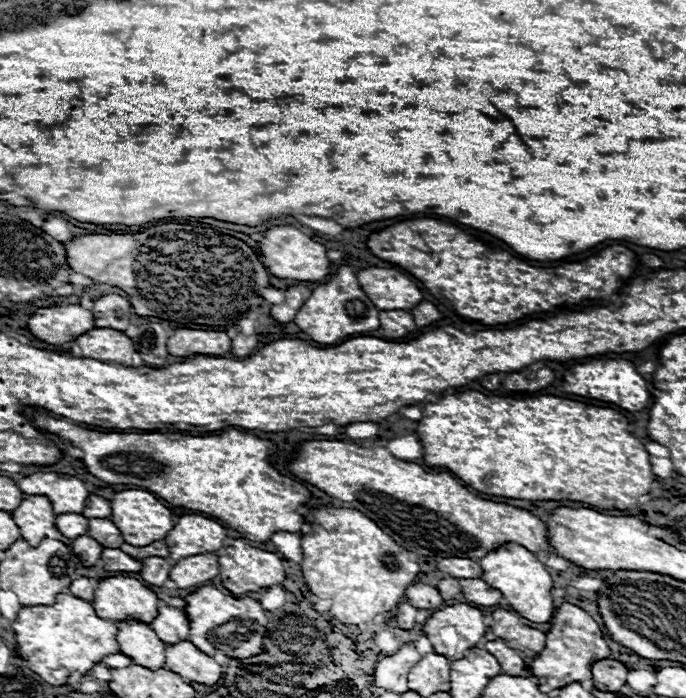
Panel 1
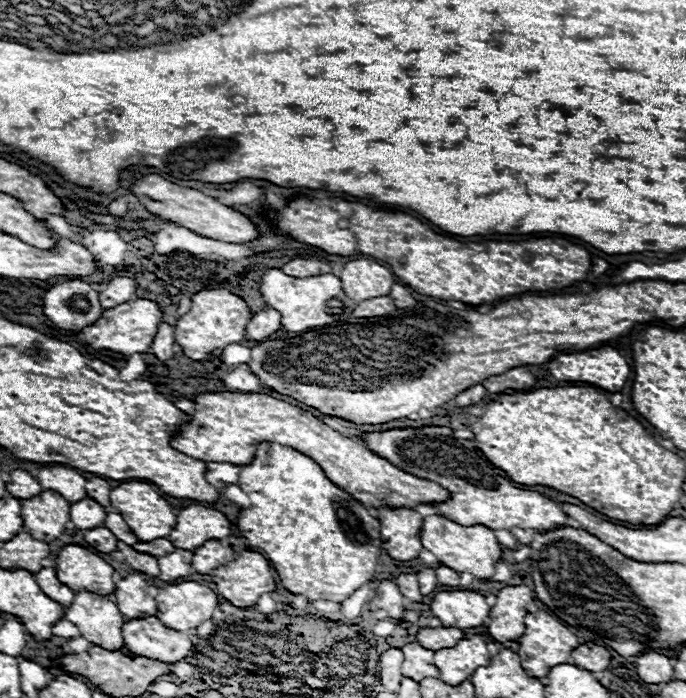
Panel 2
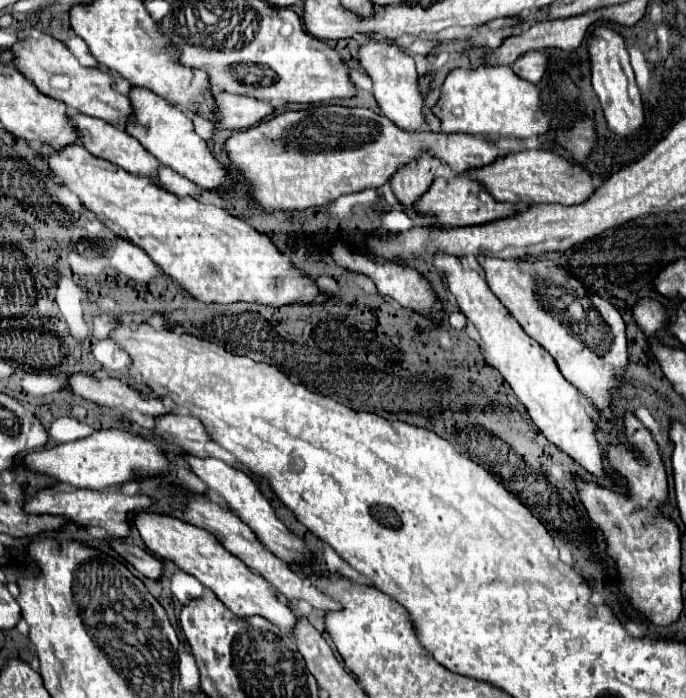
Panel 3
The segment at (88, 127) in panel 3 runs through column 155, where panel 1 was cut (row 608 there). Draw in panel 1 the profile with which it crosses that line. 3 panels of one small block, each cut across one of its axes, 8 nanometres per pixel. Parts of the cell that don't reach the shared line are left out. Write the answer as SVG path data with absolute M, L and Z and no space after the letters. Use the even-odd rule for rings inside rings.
M160 606L158 616L148 626L154 628L154 632L158 632L160 640L166 644L176 644L180 640L188 640L190 622L188 622L186 614L178 608Z

